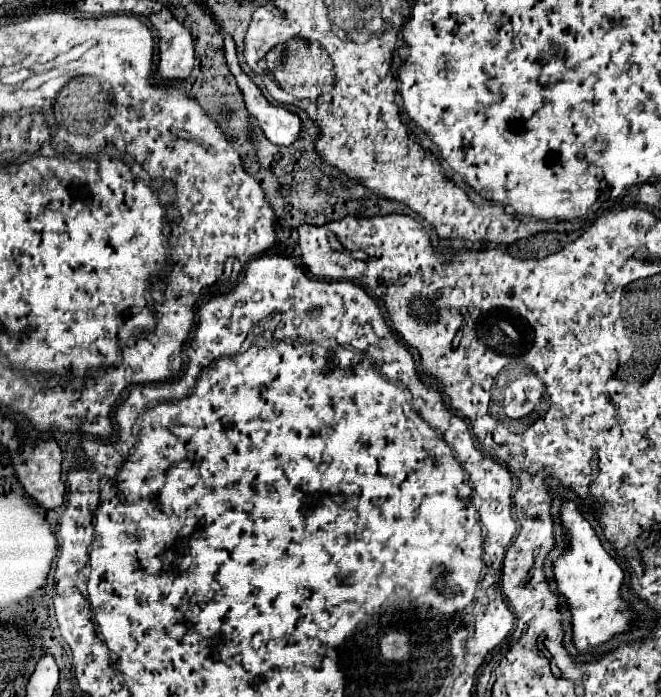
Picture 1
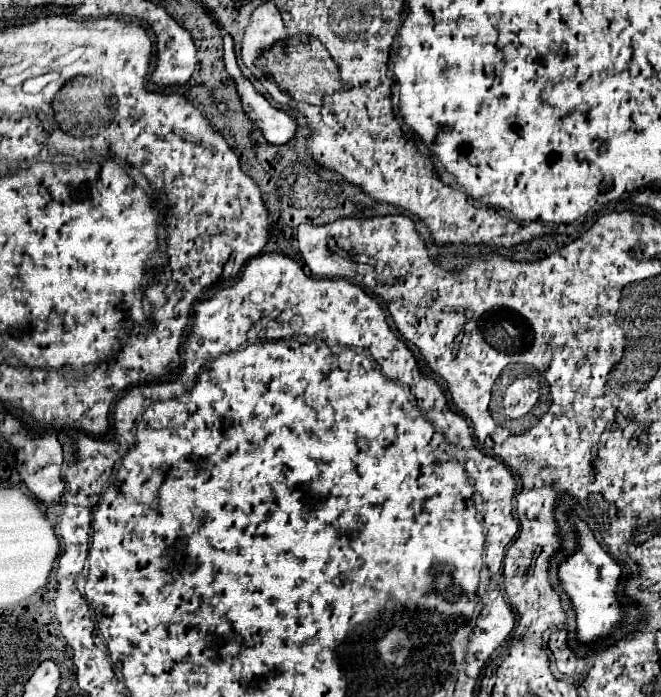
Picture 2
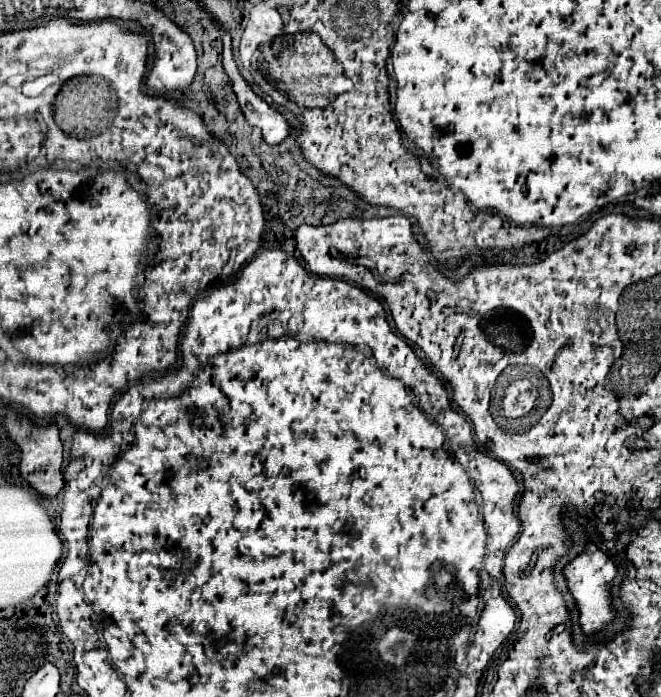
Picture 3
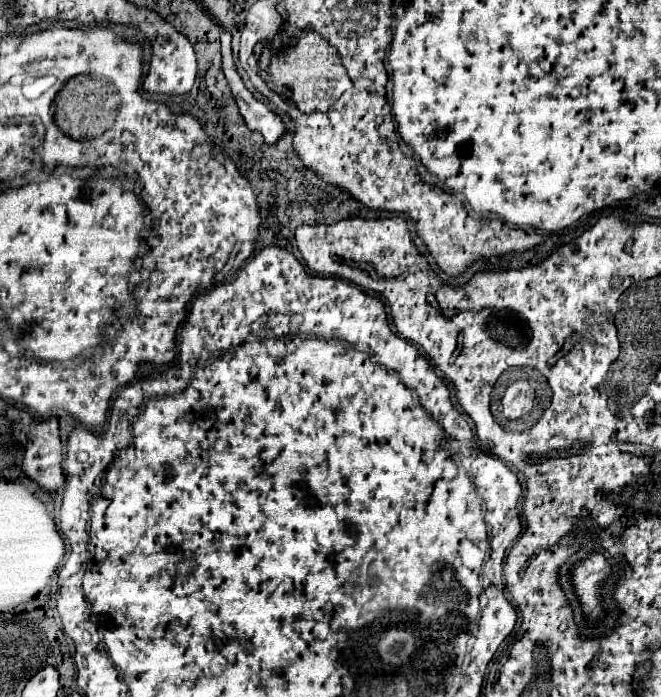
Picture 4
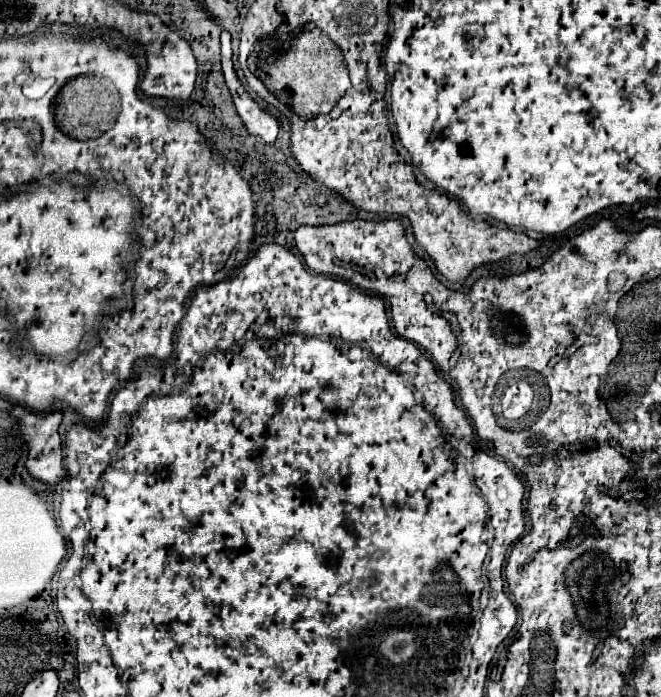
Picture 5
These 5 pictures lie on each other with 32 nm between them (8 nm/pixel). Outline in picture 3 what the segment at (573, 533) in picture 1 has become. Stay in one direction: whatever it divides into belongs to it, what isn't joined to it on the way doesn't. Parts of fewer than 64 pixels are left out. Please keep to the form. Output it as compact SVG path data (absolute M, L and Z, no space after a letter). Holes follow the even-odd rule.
M590 544L584 554L580 554L574 562L570 562L564 568L564 576L568 580L568 588L578 604L580 626L582 626L584 634L594 634L594 632L602 630L614 618L614 610L610 606L610 592L608 592L610 580L616 576L616 566L612 564L612 560L602 550L598 550L594 544Z

